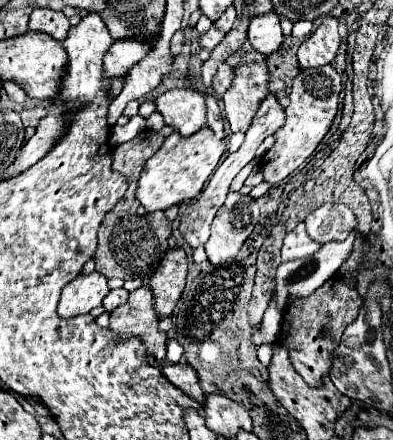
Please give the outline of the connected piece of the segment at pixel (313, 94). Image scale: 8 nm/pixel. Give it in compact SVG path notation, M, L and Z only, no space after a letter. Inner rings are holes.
M319 66L319 68L301 68L301 72L293 78L291 94L289 94L289 106L285 108L287 122L277 130L273 148L261 158L261 172L265 176L265 182L277 184L289 174L293 174L317 148L317 144L323 140L323 136L329 132L333 118L337 114L339 106L339 94L343 90L339 72L331 66Z

